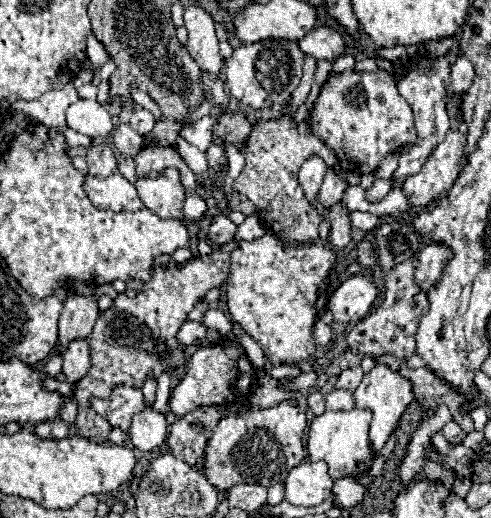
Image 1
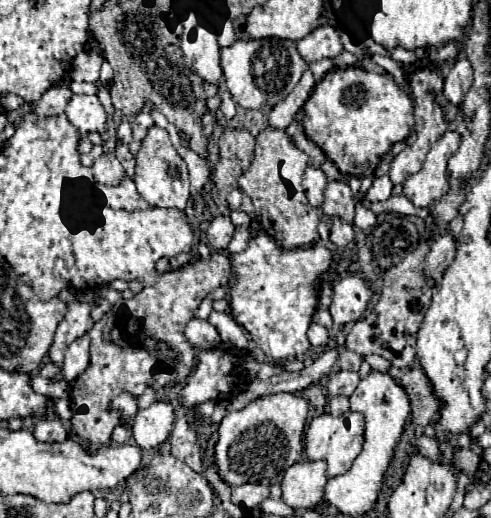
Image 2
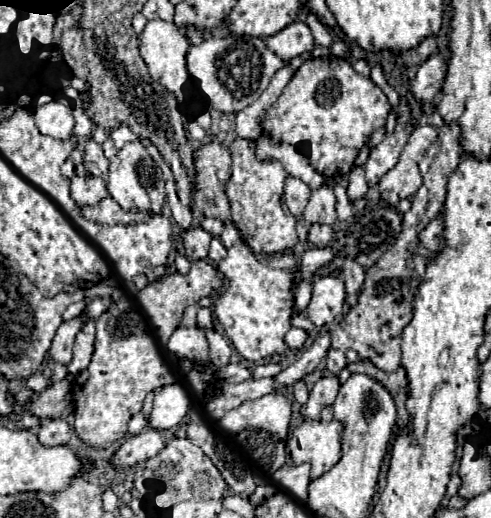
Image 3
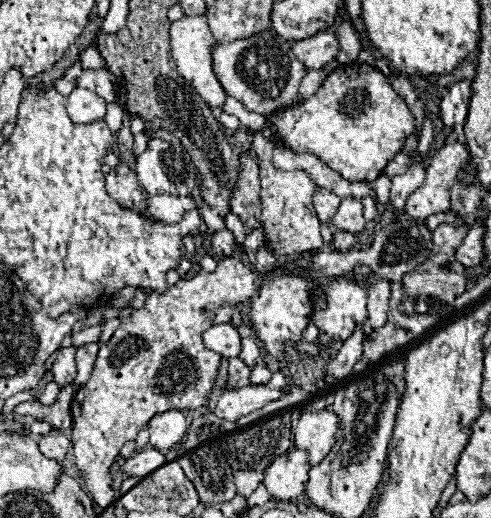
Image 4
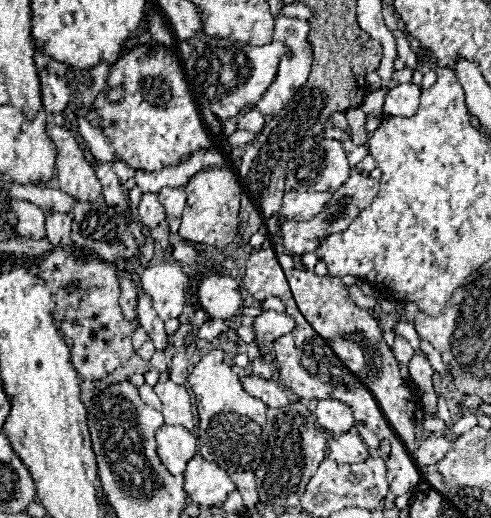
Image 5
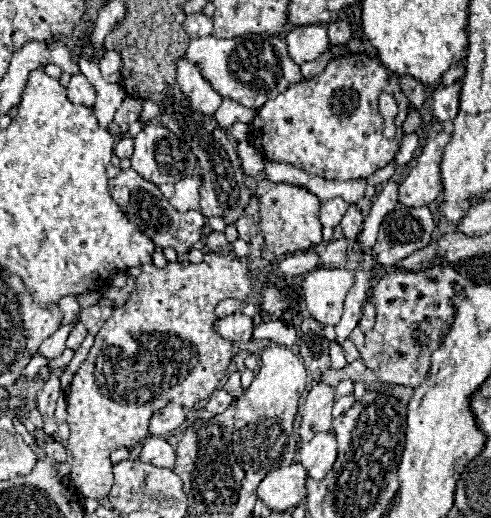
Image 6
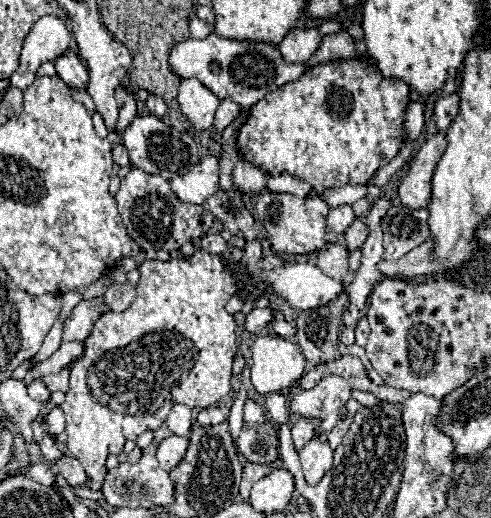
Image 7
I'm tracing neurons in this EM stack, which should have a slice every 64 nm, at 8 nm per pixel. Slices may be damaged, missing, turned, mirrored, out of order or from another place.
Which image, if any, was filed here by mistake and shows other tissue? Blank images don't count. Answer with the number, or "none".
none

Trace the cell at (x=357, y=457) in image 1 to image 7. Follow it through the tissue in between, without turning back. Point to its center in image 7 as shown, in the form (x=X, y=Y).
(x=317, y=457)

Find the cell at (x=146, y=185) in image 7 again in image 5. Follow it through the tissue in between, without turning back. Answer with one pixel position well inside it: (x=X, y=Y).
(x=301, y=237)

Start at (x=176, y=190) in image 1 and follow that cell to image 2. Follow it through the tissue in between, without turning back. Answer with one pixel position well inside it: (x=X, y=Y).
(x=162, y=176)

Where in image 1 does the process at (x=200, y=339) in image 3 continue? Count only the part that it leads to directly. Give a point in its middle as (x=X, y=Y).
(x=192, y=334)

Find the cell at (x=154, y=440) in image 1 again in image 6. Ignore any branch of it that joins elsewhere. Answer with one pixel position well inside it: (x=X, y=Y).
(x=168, y=420)

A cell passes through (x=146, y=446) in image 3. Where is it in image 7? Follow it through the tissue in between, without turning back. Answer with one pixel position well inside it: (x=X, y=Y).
(x=170, y=453)

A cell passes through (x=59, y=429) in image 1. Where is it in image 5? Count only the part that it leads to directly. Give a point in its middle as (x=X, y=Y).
(x=430, y=450)

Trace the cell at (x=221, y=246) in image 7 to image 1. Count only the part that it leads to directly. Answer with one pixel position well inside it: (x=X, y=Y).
(x=222, y=231)

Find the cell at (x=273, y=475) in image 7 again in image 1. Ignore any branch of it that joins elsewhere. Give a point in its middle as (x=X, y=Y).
(x=309, y=485)

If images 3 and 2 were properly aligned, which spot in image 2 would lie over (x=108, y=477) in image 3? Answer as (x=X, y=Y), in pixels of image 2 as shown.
(x=98, y=484)

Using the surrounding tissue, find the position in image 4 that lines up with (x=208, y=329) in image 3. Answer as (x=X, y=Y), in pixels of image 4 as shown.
(x=235, y=331)

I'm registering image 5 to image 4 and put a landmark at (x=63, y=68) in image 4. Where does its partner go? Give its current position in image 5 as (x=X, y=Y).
(x=423, y=68)

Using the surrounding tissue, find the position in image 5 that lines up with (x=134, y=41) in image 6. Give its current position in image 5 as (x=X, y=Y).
(x=349, y=45)

